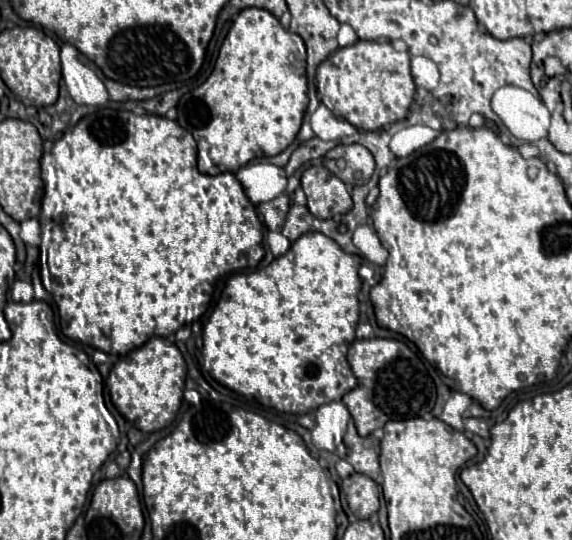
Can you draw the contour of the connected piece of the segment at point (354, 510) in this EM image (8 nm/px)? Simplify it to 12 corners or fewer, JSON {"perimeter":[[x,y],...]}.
{"perimeter":[[364,474],[340,485],[350,523],[378,512],[378,486]]}

